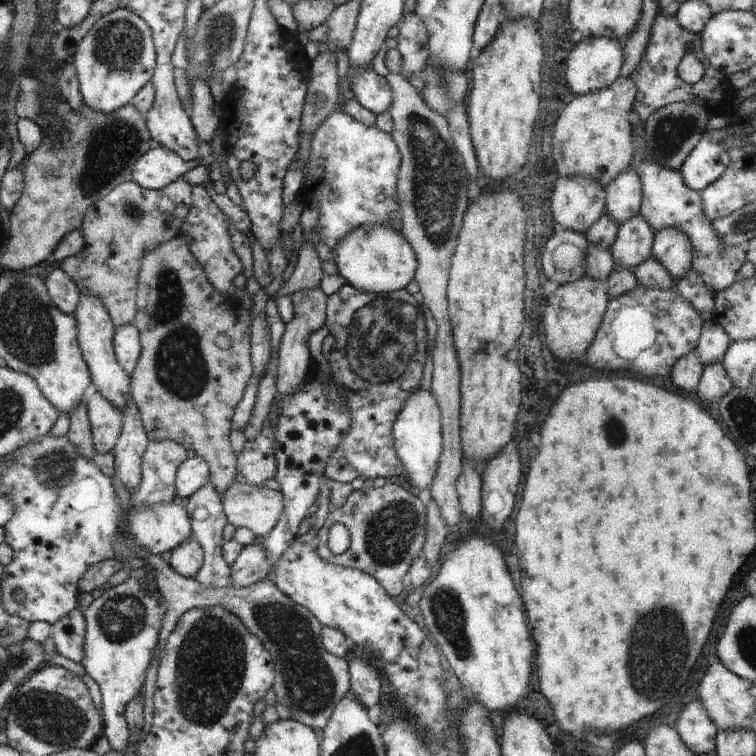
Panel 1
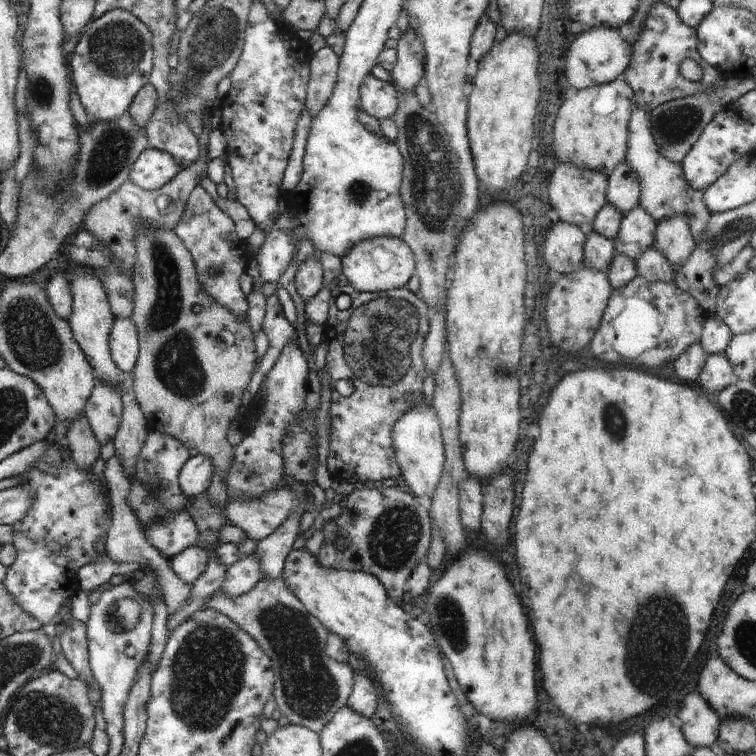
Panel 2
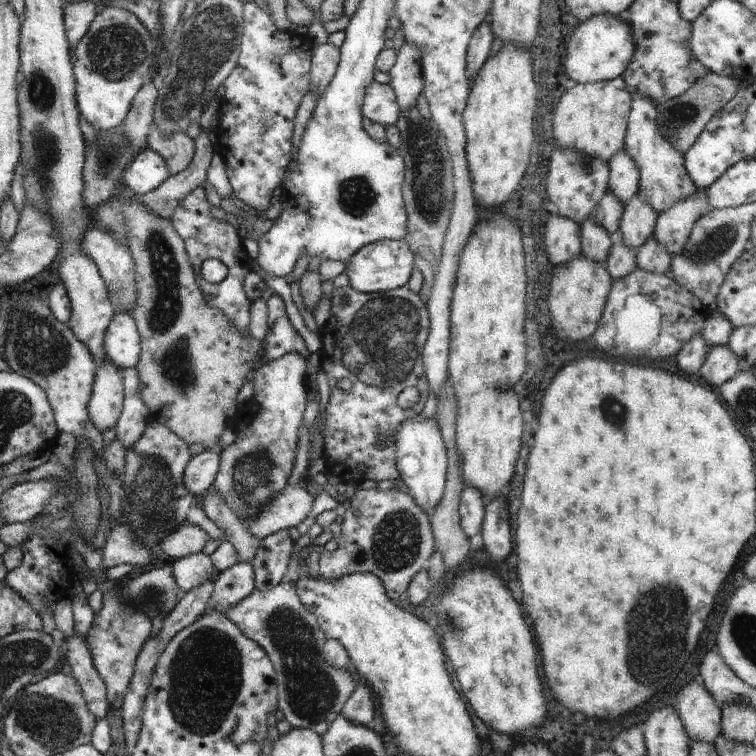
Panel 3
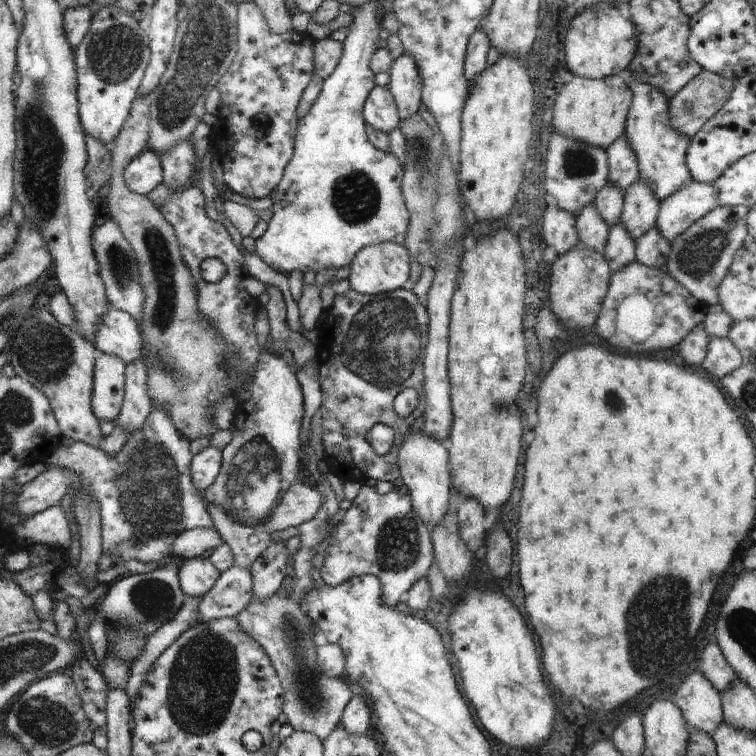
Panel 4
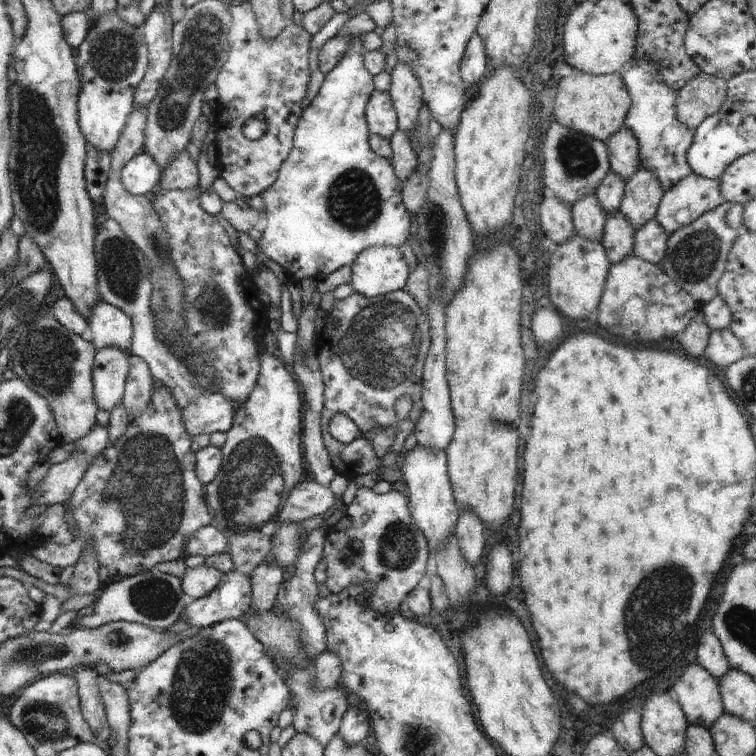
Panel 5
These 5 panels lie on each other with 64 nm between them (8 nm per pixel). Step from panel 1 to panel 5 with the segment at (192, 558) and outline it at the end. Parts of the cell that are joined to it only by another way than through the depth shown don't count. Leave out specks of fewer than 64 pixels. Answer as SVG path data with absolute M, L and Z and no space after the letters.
M202 564L194 569L188 568L181 584L185 594L195 601L208 596L224 580L224 576L226 574Z

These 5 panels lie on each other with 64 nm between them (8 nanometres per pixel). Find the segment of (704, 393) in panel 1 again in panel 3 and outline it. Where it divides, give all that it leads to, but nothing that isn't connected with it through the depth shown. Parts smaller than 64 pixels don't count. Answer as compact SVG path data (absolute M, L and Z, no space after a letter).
M728 344L712 346L699 372L700 378L708 381L712 387L720 386L740 372L738 356L728 348Z

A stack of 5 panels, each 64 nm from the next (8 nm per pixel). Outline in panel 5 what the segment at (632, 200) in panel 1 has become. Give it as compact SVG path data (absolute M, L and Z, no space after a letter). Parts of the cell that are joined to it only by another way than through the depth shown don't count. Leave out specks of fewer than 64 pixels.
M623 126L606 142L608 147L609 170L626 182L638 169L642 168L639 159L639 146L629 128Z

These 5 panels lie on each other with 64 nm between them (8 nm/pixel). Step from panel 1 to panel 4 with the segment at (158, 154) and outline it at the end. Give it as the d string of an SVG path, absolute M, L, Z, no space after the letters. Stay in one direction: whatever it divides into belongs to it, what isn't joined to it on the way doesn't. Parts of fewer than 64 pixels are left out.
M150 148L135 156L124 169L125 185L136 194L147 195L163 182L161 158Z

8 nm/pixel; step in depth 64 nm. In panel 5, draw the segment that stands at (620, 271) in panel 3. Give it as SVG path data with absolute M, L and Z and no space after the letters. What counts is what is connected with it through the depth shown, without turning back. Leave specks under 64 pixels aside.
M620 211L607 214L601 245L611 266L634 255L634 235L633 226Z

